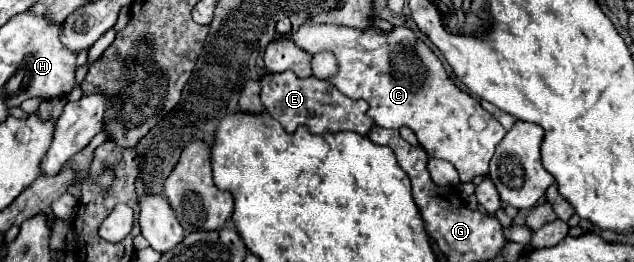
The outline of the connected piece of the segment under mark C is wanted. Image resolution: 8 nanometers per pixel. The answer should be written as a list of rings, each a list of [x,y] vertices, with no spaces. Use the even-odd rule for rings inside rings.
[[[302,24],[292,36],[294,42],[306,52],[332,52],[340,62],[340,70],[332,76],[334,84],[348,98],[362,98],[370,104],[368,116],[382,128],[408,126],[418,142],[432,158],[442,158],[454,164],[462,182],[472,182],[488,174],[488,162],[494,156],[496,144],[506,136],[506,130],[496,118],[492,118],[478,100],[460,90],[442,60],[430,46],[420,40],[414,30],[406,26],[394,26],[390,32],[382,32],[386,44],[376,50],[366,50],[360,44],[364,30],[336,26],[336,24]],[[480,114],[486,120],[482,132],[474,132],[468,126],[470,116]]]

